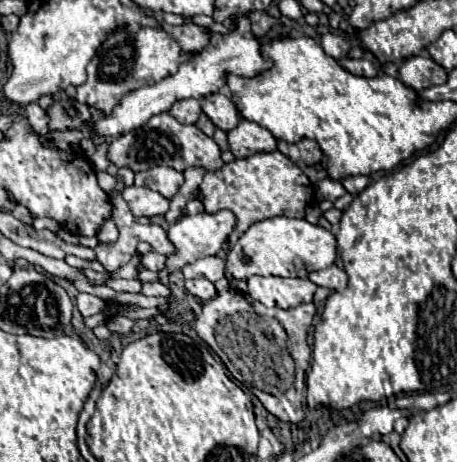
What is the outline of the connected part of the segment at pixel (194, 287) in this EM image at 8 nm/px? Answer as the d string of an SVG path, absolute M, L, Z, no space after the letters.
M206 278L186 280L186 290L188 290L190 294L194 294L196 298L200 298L202 302L206 302L206 300L210 300L210 298L216 296L216 288L214 288L214 284L212 284L210 280L206 280Z

